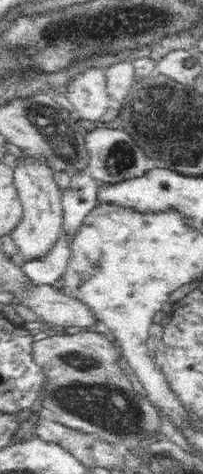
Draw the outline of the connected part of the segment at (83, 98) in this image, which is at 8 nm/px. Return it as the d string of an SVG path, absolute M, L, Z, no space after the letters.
M88 67L78 73L66 85L64 93L83 120L98 121L114 104L107 92L107 77L102 67Z

